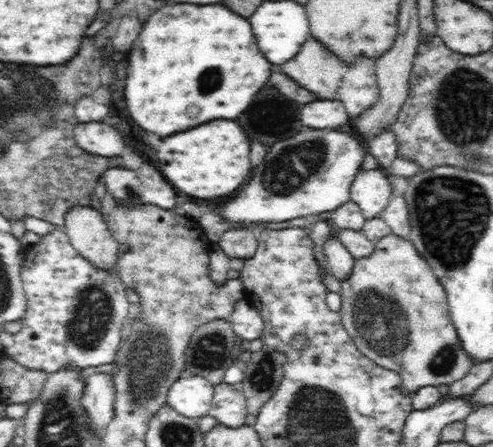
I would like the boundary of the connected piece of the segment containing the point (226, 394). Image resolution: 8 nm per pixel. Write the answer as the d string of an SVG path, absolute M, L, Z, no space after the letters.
M231 384L214 386L213 402L208 412L221 425L238 427L245 425L247 418L247 401L245 395L235 390Z

